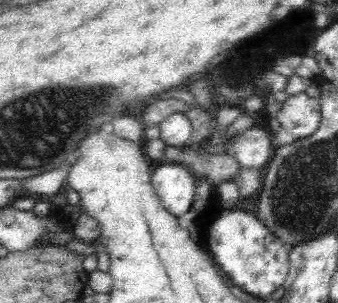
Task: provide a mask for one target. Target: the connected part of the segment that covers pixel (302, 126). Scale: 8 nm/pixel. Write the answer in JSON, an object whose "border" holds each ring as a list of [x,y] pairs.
{"border":[[[305,91],[287,97],[275,113],[280,128],[296,139],[311,136],[319,128],[321,115],[319,100]]]}

